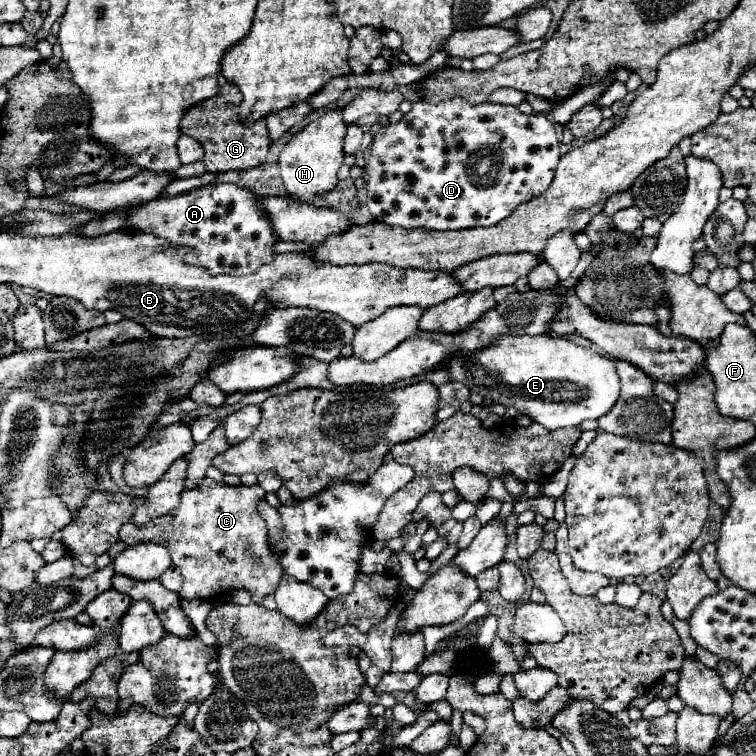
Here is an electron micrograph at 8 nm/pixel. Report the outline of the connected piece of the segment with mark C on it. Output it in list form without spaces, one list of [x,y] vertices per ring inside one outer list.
[[[204,478],[196,488],[192,490],[184,490],[182,492],[182,500],[180,506],[174,508],[170,514],[164,514],[152,522],[148,522],[145,526],[140,524],[124,524],[120,528],[118,540],[124,542],[126,546],[134,546],[140,542],[154,542],[154,544],[162,544],[168,548],[170,556],[172,556],[172,564],[180,568],[182,576],[184,576],[184,584],[182,590],[178,592],[180,598],[184,600],[222,600],[226,594],[230,594],[236,588],[244,588],[250,590],[254,596],[254,602],[260,604],[262,596],[272,594],[276,590],[276,584],[282,578],[280,566],[276,564],[276,560],[272,560],[272,552],[268,552],[268,530],[266,530],[266,522],[262,520],[260,512],[256,510],[258,502],[264,498],[264,490],[254,484],[254,486],[230,486],[226,482],[214,482],[210,478]]]

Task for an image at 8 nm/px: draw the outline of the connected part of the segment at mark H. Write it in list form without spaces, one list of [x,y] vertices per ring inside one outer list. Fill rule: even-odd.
[[[330,108],[328,112],[320,114],[318,120],[310,122],[306,128],[296,132],[286,142],[286,146],[280,152],[278,166],[280,166],[282,182],[288,190],[288,196],[292,196],[294,200],[310,202],[318,192],[326,192],[336,186],[336,182],[338,182],[336,174],[338,174],[340,166],[344,164],[342,140],[344,140],[346,128],[348,128],[348,124],[342,118],[342,110]]]

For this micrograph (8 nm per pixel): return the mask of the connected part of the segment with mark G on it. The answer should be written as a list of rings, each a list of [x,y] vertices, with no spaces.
[[[220,74],[220,90],[214,98],[204,100],[188,112],[184,112],[180,122],[180,132],[196,138],[204,148],[204,166],[208,172],[226,172],[226,170],[248,170],[254,166],[260,166],[266,160],[268,148],[270,148],[270,136],[266,128],[266,120],[256,120],[252,128],[244,128],[240,120],[236,120],[236,112],[240,112],[240,92],[224,80]]]

